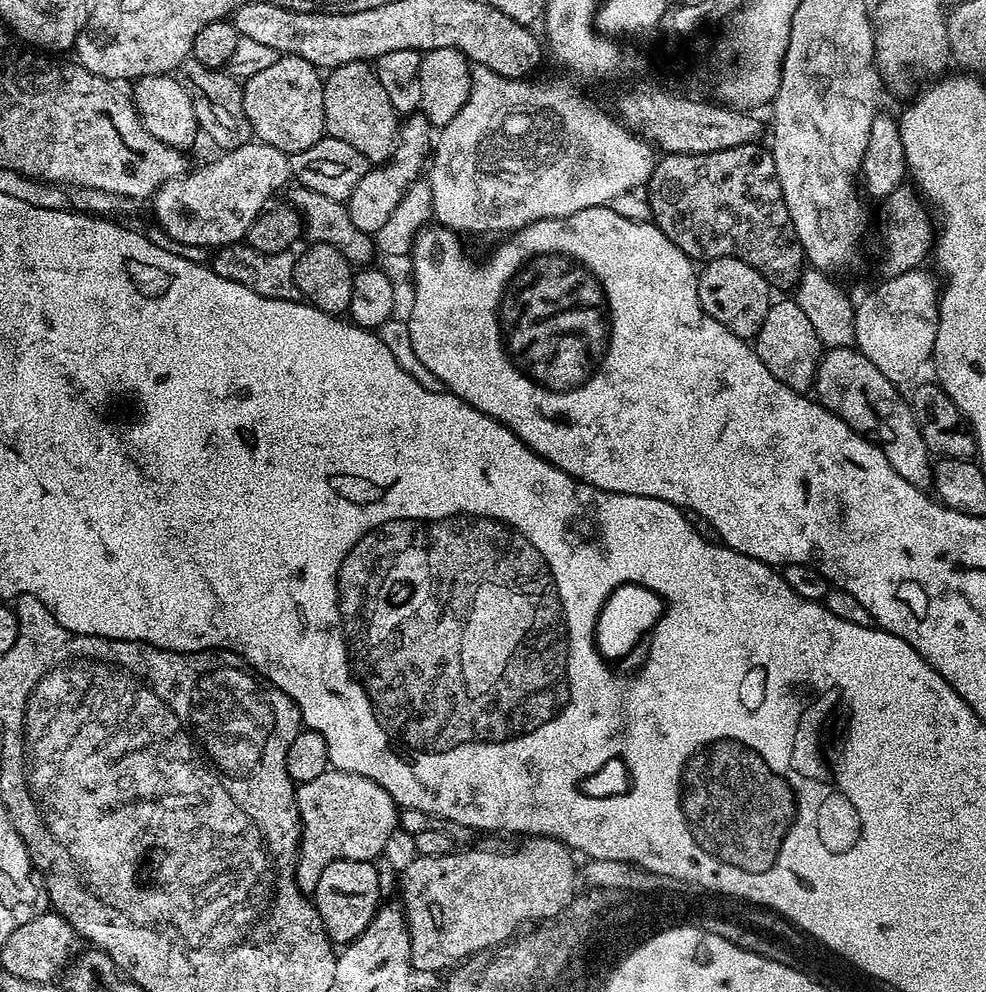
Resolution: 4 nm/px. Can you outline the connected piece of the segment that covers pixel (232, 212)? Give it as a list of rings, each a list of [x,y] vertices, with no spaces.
[[[248,141],[242,147],[227,149],[220,158],[195,171],[168,179],[156,189],[150,203],[156,211],[159,229],[180,243],[217,249],[243,241],[248,230],[271,201],[270,196],[292,180],[291,159],[285,152],[260,141]]]

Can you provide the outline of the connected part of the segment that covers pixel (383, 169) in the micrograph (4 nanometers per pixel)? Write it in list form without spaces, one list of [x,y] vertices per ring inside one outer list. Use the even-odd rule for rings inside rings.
[[[416,112],[414,114],[414,116],[408,117],[405,123],[403,121],[399,125],[398,137],[393,145],[392,154],[388,158],[387,162],[383,166],[371,167],[369,172],[363,176],[362,181],[354,188],[349,196],[347,203],[348,212],[351,214],[354,226],[363,232],[374,234],[377,230],[382,228],[386,223],[386,218],[394,212],[394,208],[398,206],[401,198],[404,196],[411,183],[416,179],[419,179],[421,173],[419,170],[426,154],[426,148],[428,146],[429,149],[430,146],[430,140],[428,144],[428,131],[430,131],[430,125],[428,120],[425,119],[423,113]]]

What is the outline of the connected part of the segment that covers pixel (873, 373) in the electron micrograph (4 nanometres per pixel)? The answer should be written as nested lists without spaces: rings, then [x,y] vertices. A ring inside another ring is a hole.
[[[855,347],[830,348],[820,357],[814,385],[815,399],[823,408],[842,417],[855,432],[870,438],[910,486],[928,490],[934,484],[934,456],[922,438],[922,430],[918,430],[911,403],[900,397],[900,391]]]

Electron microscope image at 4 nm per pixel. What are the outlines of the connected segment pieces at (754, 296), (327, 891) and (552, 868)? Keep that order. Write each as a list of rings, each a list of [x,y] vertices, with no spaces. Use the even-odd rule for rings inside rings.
[[[723,256],[709,260],[698,272],[698,298],[705,316],[714,318],[714,322],[722,322],[726,330],[742,340],[751,341],[759,334],[770,307],[768,292],[770,285],[765,276],[738,258]]]
[[[335,860],[322,870],[314,903],[333,945],[347,946],[366,930],[381,907],[380,872],[370,860]]]
[[[524,838],[519,841],[520,845],[515,845],[514,855],[504,857],[500,850],[496,848],[471,847],[469,850],[453,850],[446,856],[418,856],[413,855],[412,861],[404,868],[404,873],[400,876],[400,896],[404,899],[402,911],[408,923],[408,937],[410,938],[410,954],[412,955],[412,966],[417,973],[435,974],[444,969],[451,969],[457,962],[463,961],[464,956],[475,952],[480,952],[485,941],[496,940],[497,937],[505,936],[509,933],[512,923],[523,919],[525,916],[545,916],[548,913],[556,912],[560,904],[568,900],[570,891],[578,888],[576,883],[576,864],[574,853],[566,844],[561,844],[559,840],[547,838]]]

